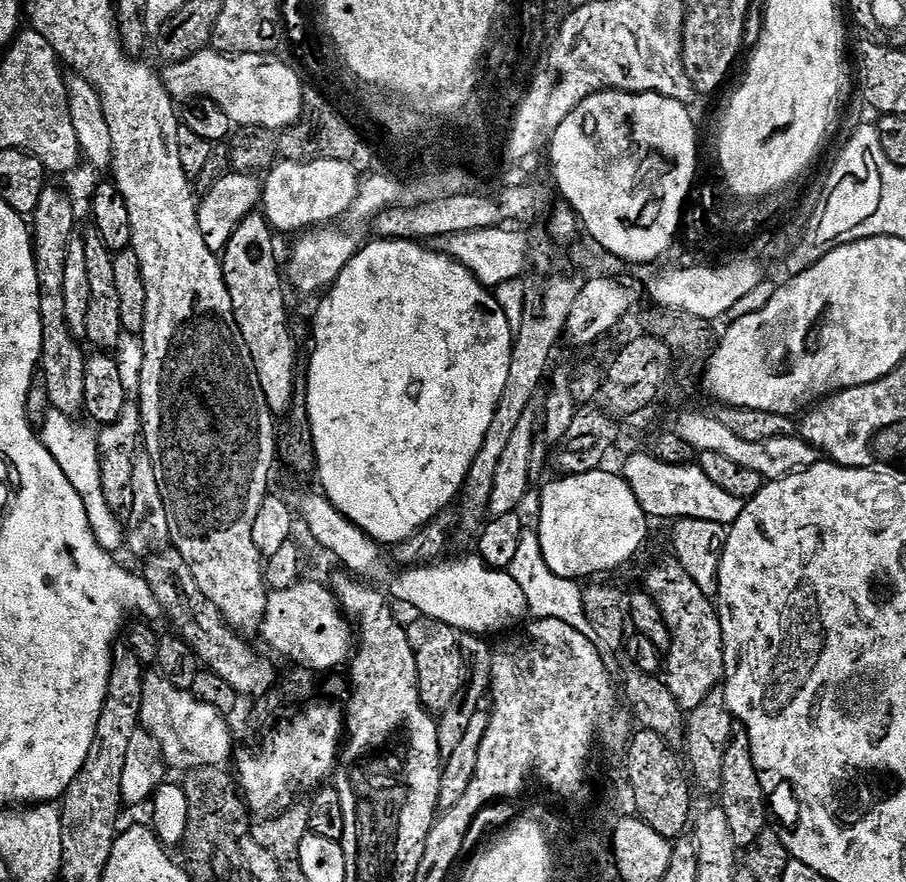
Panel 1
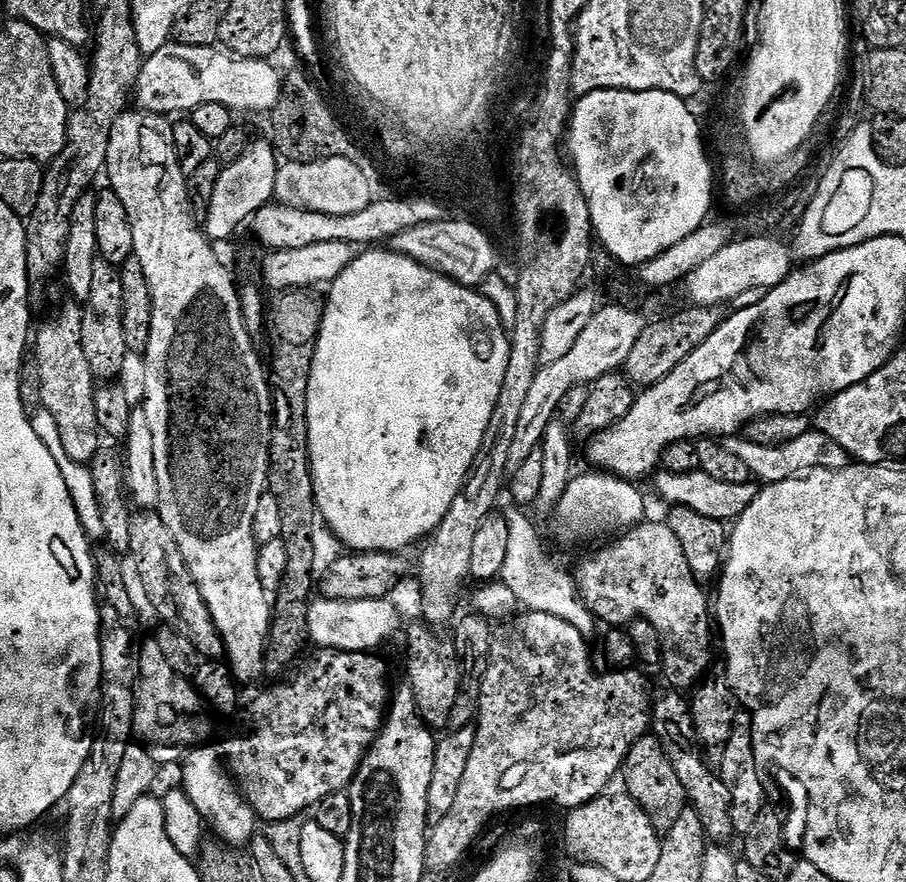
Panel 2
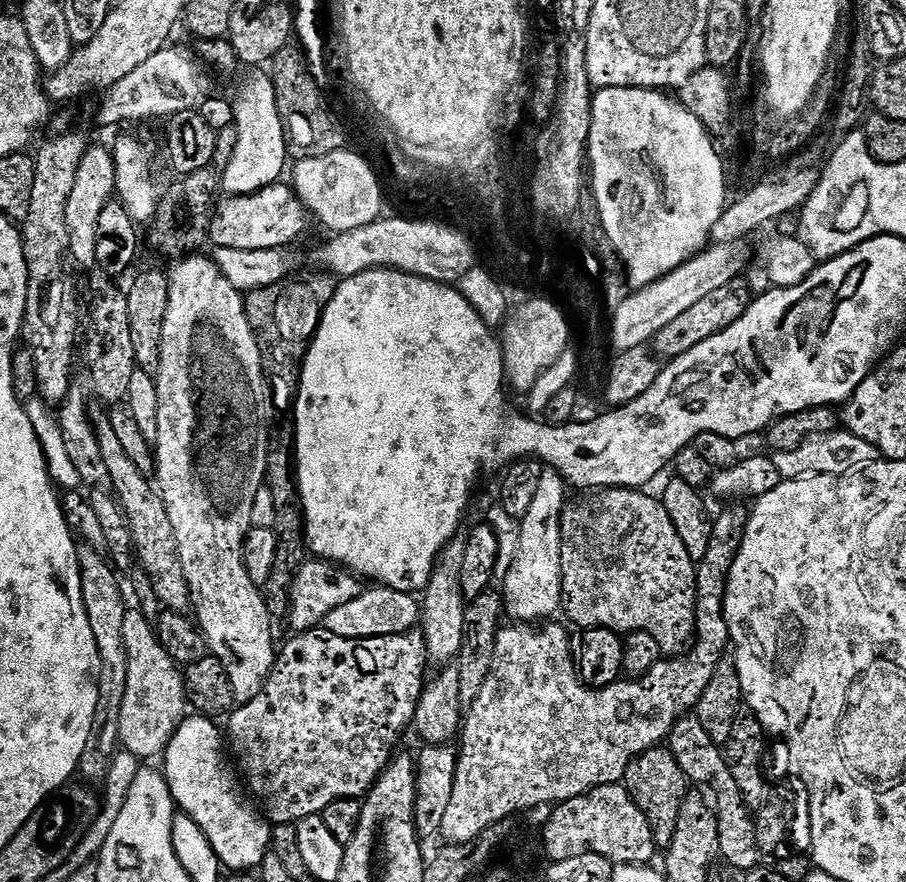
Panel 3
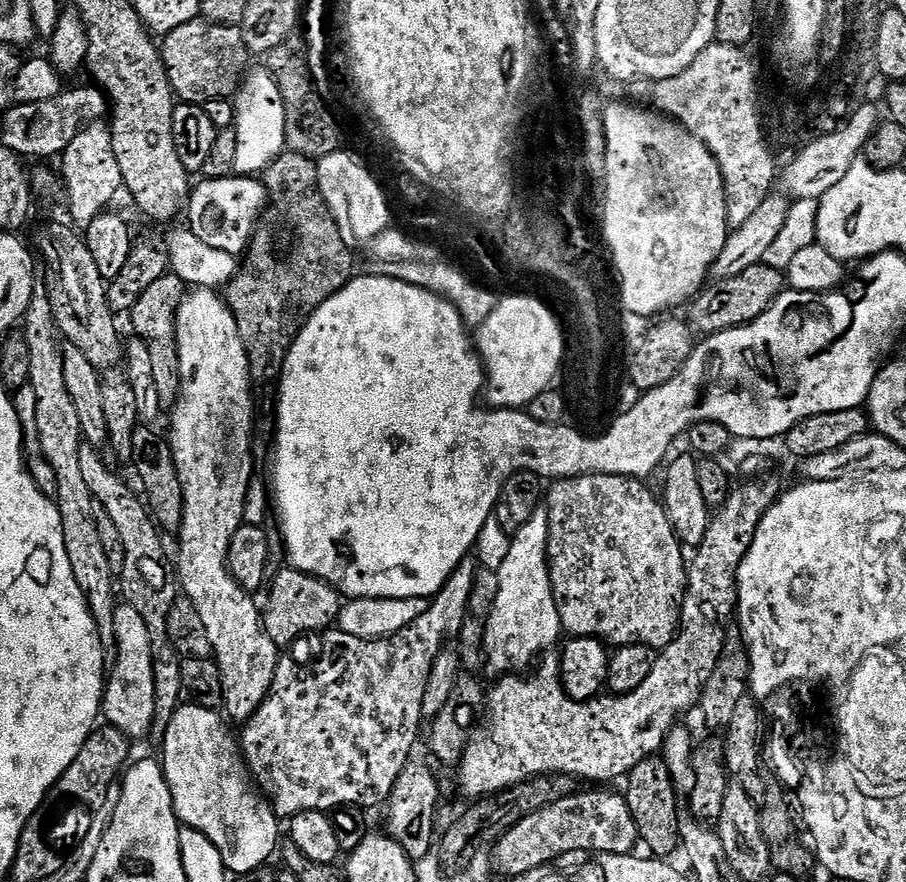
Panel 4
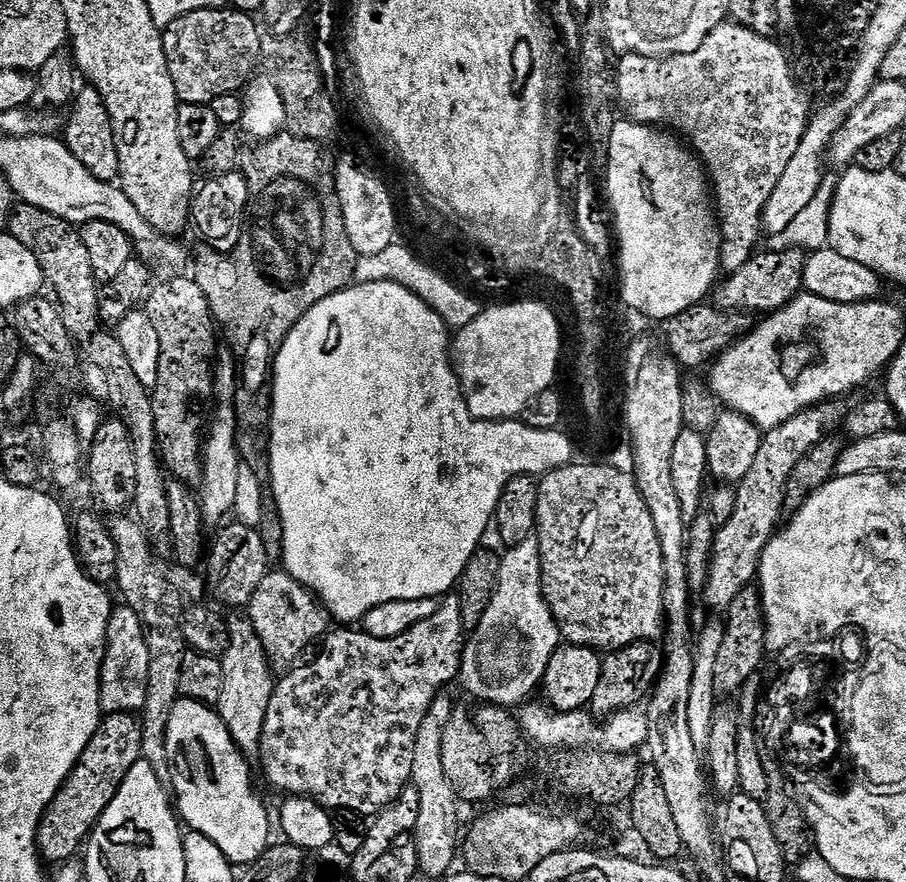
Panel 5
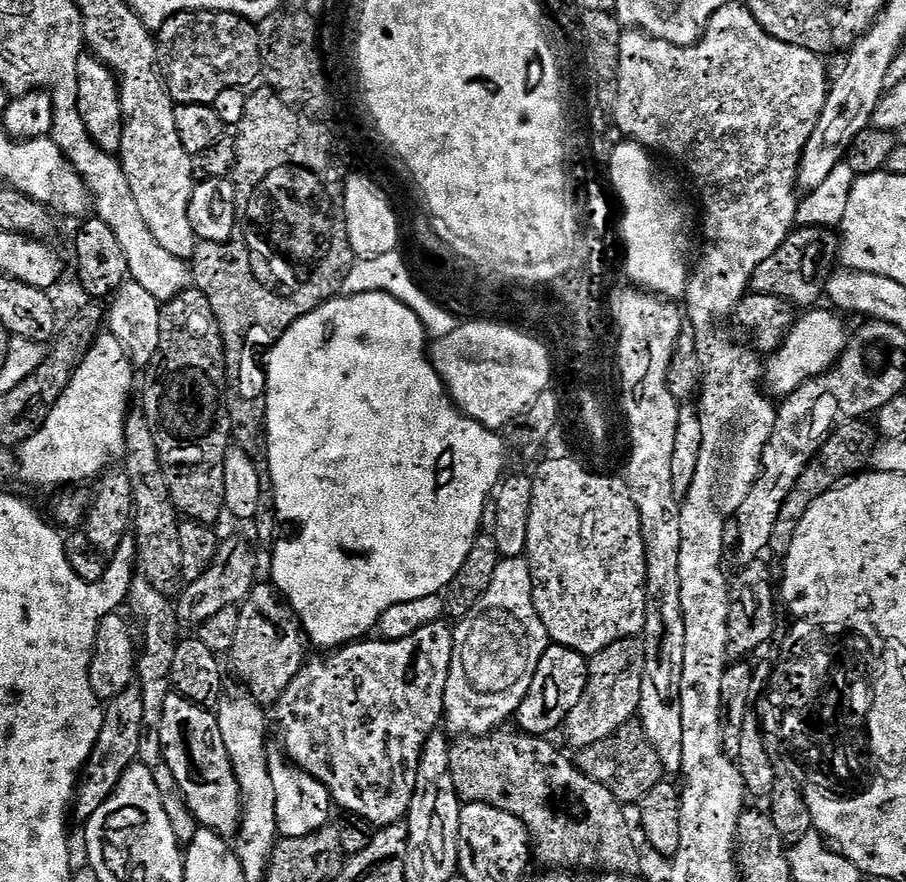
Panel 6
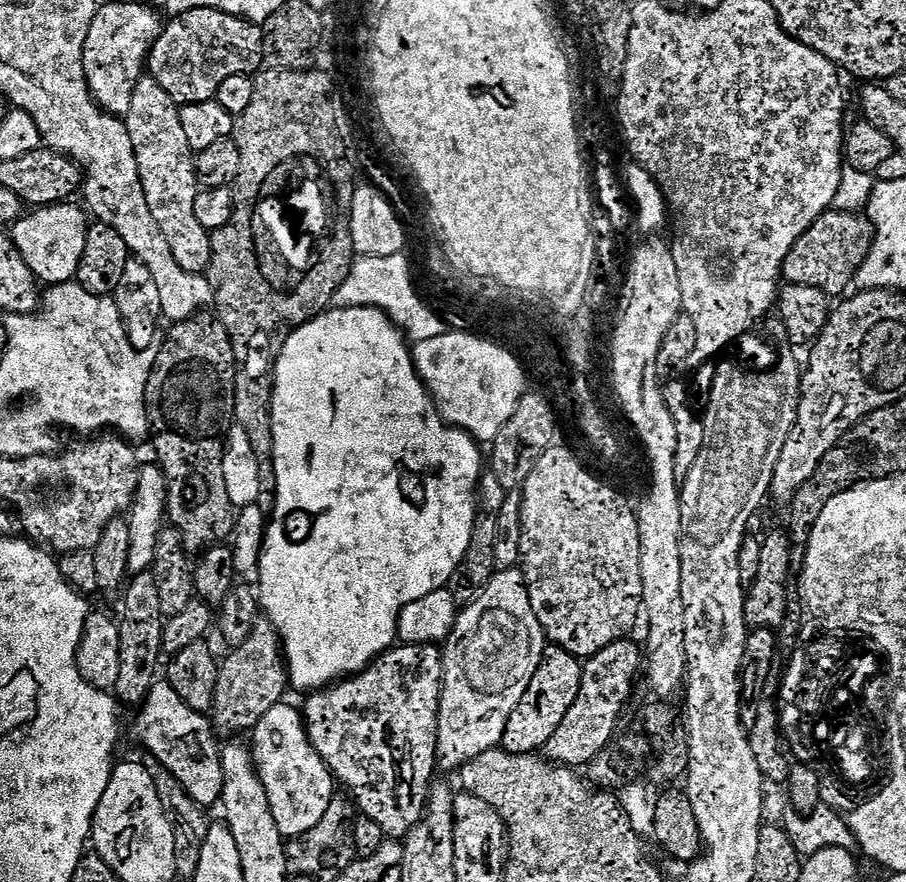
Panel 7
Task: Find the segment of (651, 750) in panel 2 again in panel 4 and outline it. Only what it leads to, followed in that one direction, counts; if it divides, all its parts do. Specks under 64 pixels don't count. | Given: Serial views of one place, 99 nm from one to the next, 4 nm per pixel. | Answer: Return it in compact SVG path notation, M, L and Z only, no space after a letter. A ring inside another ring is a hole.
M659 755L648 756L638 766L634 766L626 777L628 790L626 797L630 814L636 823L640 835L639 843L649 848L647 851L656 858L668 858L672 851L677 851L680 844L680 816L676 812L676 787L672 785L670 770Z

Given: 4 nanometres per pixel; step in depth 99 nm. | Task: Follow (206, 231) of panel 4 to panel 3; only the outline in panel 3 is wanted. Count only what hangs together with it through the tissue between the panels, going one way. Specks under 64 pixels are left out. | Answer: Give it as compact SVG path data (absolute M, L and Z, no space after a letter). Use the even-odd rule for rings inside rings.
M277 182L249 196L228 196L215 205L210 240L226 250L287 249L308 228L310 213L287 183Z

